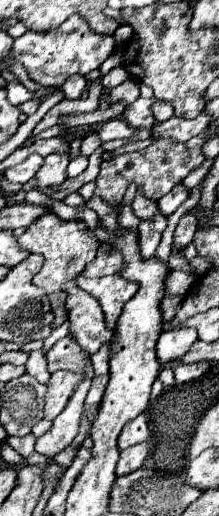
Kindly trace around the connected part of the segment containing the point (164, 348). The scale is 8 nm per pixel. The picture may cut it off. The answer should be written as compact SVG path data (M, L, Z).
M176 329L176 331L162 333L156 343L158 361L166 367L168 363L184 357L194 341L198 341L198 335L194 329Z

